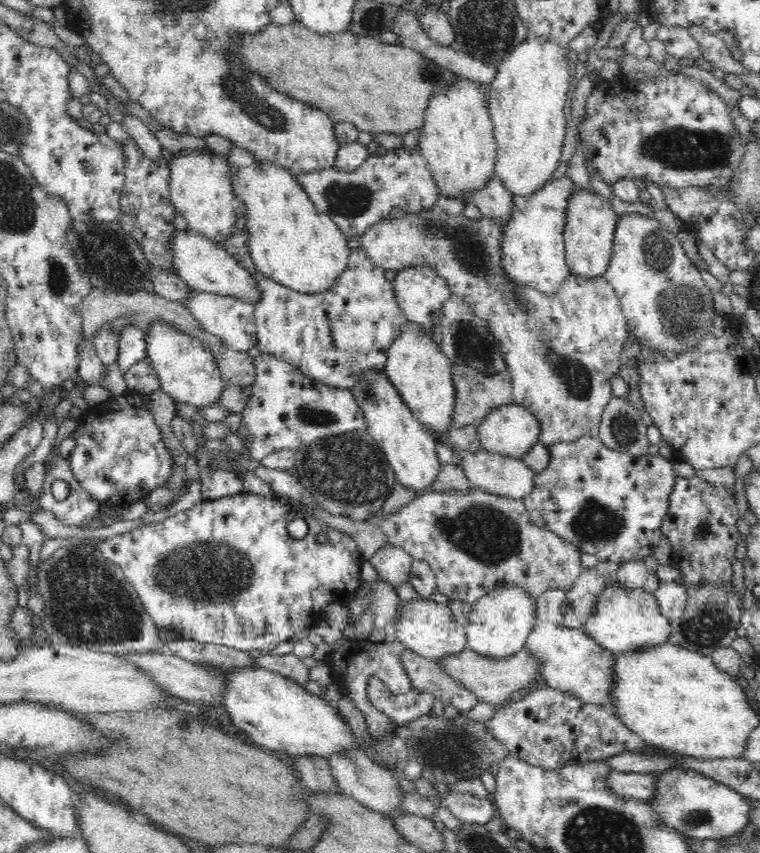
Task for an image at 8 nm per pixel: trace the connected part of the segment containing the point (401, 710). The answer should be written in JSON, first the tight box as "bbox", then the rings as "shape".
{"bbox":[366,676,436,725],"shape":[[[370,676],[370,680],[367,681],[366,696],[373,708],[398,725],[430,714],[436,699],[428,691],[414,688],[406,694],[396,695],[376,676]]]}

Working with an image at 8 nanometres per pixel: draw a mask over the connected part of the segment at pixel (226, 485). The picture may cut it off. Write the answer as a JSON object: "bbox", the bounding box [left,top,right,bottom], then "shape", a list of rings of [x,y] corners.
{"bbox":[200,467,243,500],"shape":[[[221,467],[215,470],[202,469],[200,482],[202,483],[202,496],[206,499],[214,500],[243,491],[243,479],[235,475],[231,469],[221,469]]]}

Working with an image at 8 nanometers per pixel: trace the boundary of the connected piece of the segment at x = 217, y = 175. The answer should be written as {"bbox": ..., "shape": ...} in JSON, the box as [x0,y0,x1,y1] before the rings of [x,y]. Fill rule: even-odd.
{"bbox":[170,150,239,242],"shape":[[[182,150],[170,157],[171,201],[186,219],[190,230],[204,235],[212,242],[226,242],[232,234],[236,235],[239,199],[233,189],[232,168],[223,156],[212,156],[198,150]]]}

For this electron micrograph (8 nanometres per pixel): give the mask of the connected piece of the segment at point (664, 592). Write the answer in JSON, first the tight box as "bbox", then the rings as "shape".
{"bbox":[654,581,688,636],"shape":[[[661,581],[654,595],[660,605],[660,612],[670,619],[673,636],[678,636],[688,604],[687,588],[679,581]]]}

